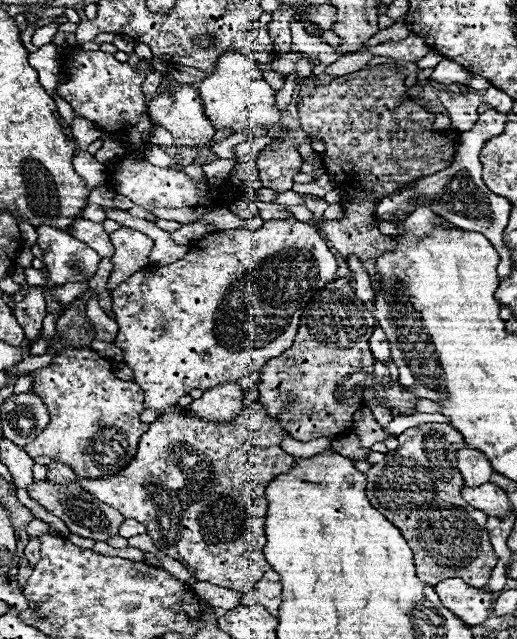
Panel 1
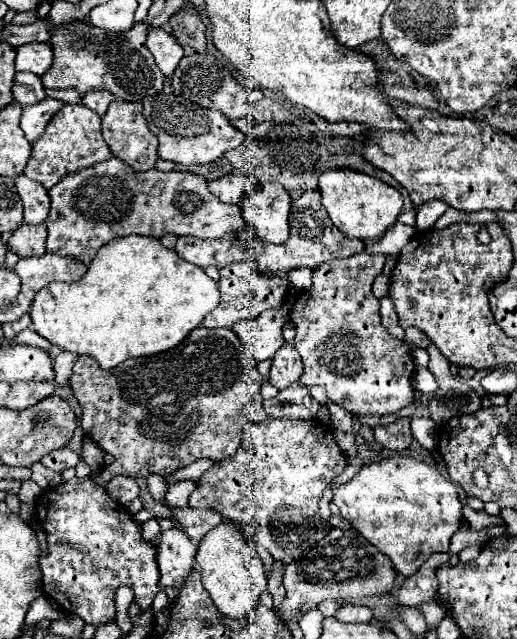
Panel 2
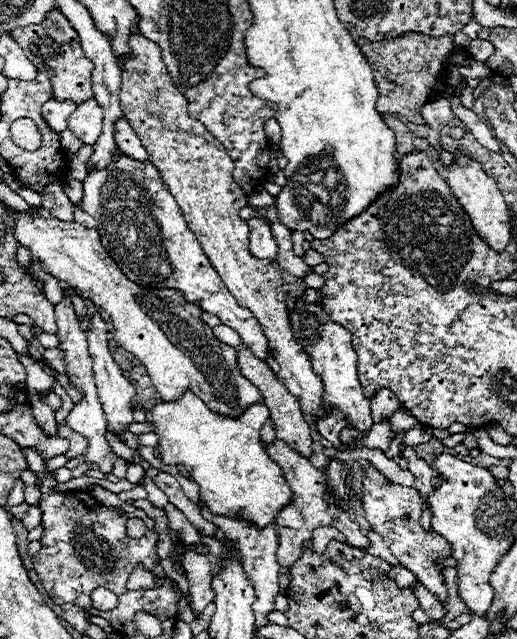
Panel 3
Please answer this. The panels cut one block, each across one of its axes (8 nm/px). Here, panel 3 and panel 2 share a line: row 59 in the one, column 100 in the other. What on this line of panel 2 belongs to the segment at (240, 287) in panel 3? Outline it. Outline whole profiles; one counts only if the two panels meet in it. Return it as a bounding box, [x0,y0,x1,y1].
[24,104,112,188]

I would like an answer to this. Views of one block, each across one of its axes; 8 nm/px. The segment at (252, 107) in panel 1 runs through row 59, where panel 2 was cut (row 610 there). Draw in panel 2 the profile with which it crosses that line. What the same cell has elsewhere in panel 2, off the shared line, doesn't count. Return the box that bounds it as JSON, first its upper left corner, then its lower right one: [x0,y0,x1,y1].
[196,522,266,618]

